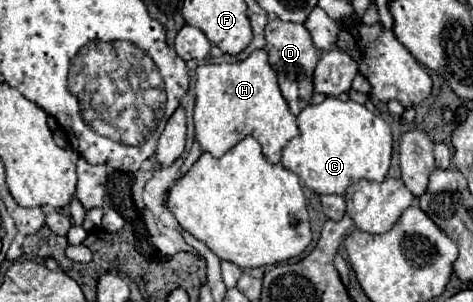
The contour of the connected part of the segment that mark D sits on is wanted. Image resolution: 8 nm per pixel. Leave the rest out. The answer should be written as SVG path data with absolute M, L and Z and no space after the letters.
M271 18L265 26L265 50L269 54L269 64L277 72L279 88L289 104L289 110L297 116L311 100L313 96L313 70L317 60L321 58L321 50L317 50L311 42L311 36L303 24L295 22L283 22L279 18Z

